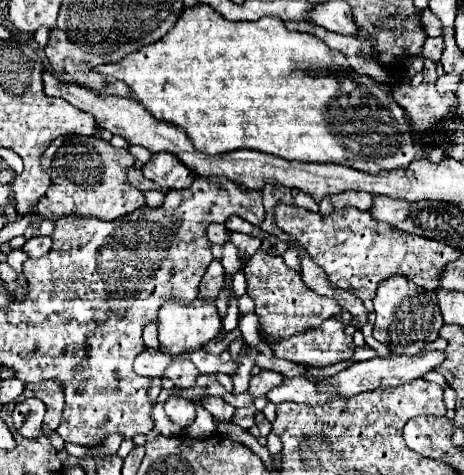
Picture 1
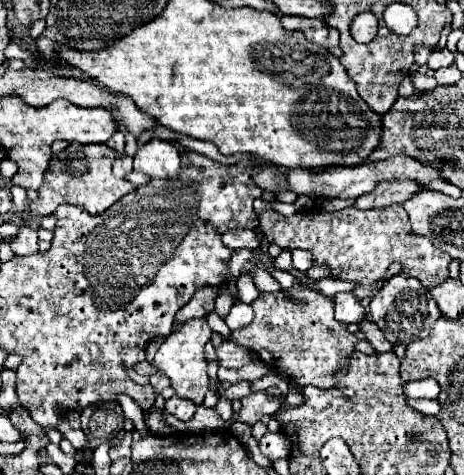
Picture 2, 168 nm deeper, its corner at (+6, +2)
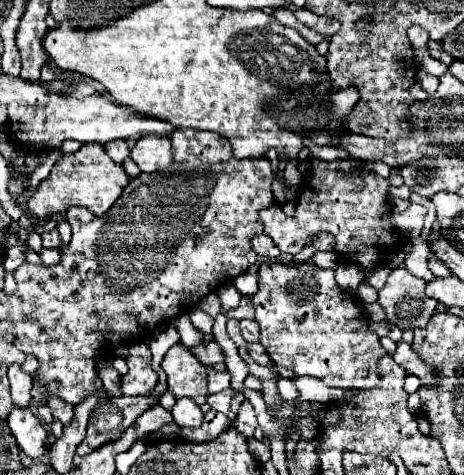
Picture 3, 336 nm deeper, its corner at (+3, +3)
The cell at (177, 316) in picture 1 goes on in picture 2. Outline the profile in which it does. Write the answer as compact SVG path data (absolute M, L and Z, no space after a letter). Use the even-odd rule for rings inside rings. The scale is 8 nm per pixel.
M204 318L200 320L188 320L180 326L180 330L166 336L160 350L156 352L152 364L160 374L164 374L178 396L192 400L194 404L202 404L204 396L208 392L208 372L206 372L206 358L204 358L204 344L210 340L212 332L208 328L208 322Z

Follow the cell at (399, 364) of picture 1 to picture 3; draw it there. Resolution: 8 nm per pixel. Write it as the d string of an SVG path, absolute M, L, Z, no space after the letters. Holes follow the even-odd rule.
M247 399L241 403L239 413L237 413L235 421L233 421L233 427L235 427L239 433L243 433L245 437L253 437L253 431L255 431L255 427L257 427L257 415L255 415L253 405L251 405Z

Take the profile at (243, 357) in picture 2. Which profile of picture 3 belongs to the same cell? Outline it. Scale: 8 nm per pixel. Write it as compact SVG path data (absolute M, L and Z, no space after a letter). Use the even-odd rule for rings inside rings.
M209 341L207 345L197 345L193 347L193 353L197 353L197 357L205 363L205 365L213 365L213 363L225 363L225 353L221 351L217 341Z

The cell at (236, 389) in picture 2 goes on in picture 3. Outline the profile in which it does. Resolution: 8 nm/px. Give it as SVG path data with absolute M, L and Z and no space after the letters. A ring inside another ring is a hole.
M225 389L225 391L219 391L219 393L213 393L207 403L211 409L215 411L221 411L221 413L229 413L229 405L231 405L231 399L235 397L235 391L233 389Z

